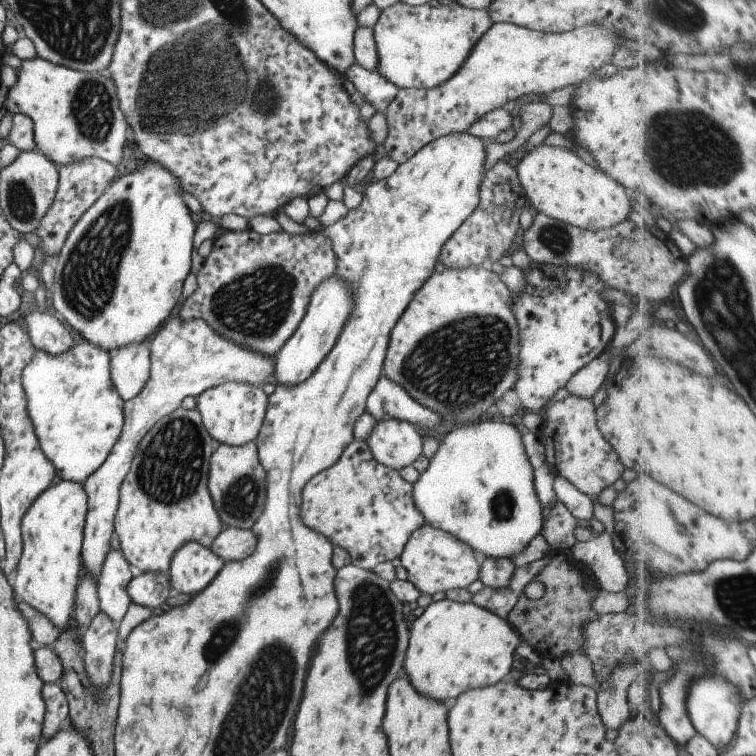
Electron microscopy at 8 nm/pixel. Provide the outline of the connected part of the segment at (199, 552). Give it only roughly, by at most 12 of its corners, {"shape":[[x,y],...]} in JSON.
{"shape":[[185,542],[173,552],[170,588],[201,592],[223,560],[209,546]]}

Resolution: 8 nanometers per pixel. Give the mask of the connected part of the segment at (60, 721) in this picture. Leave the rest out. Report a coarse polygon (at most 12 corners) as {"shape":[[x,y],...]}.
{"shape":[[56,684],[41,688],[43,734],[53,736],[68,723],[66,698]]}

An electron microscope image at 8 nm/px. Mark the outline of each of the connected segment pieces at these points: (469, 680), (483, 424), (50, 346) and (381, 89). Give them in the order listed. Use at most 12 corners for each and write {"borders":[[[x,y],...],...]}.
{"borders":[[[431,601],[403,672],[450,704],[508,678],[521,644],[471,601]],[[517,428],[449,431],[412,483],[425,523],[493,560],[540,534]],[[31,310],[23,321],[31,344],[59,356],[77,344],[49,312]],[[355,64],[347,80],[375,114],[385,111],[397,86]]]}

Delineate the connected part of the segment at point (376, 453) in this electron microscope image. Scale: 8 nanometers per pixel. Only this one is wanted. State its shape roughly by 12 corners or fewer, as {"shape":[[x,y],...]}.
{"shape":[[376,421],[365,440],[371,456],[396,471],[422,455],[411,424]]}

